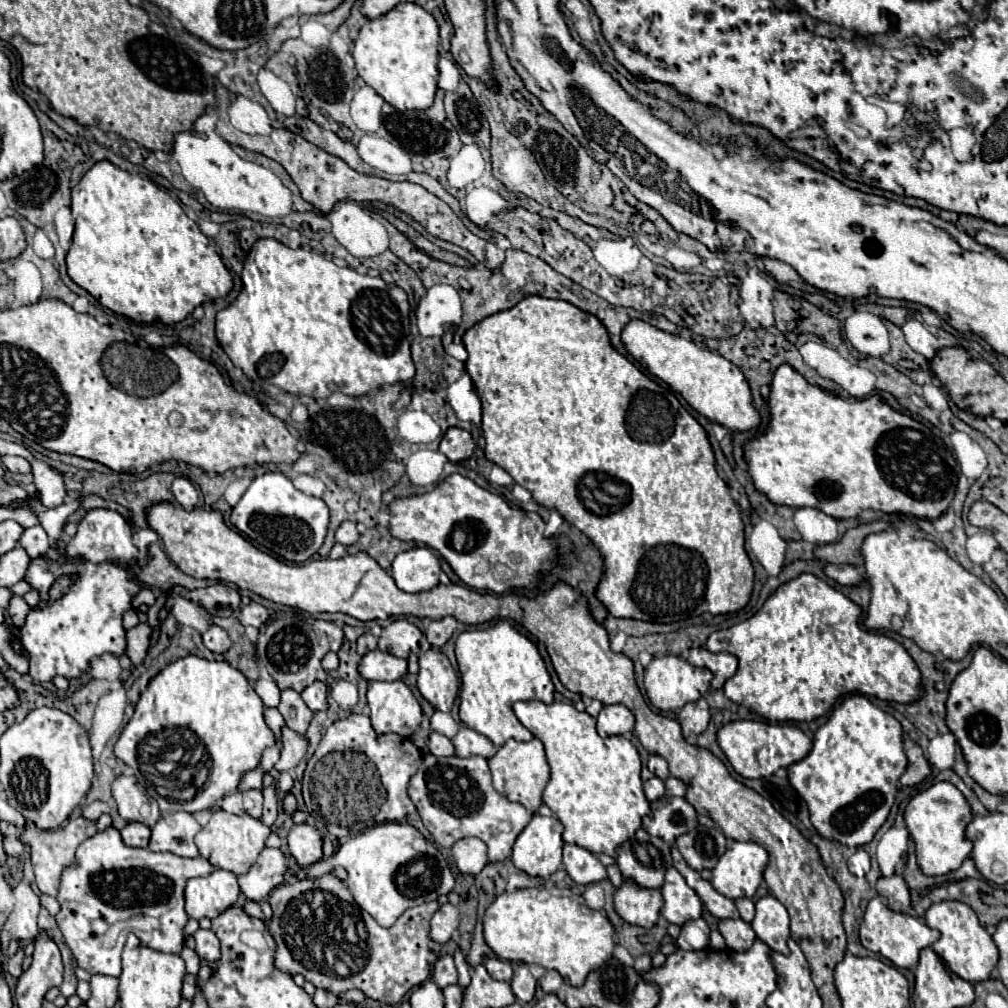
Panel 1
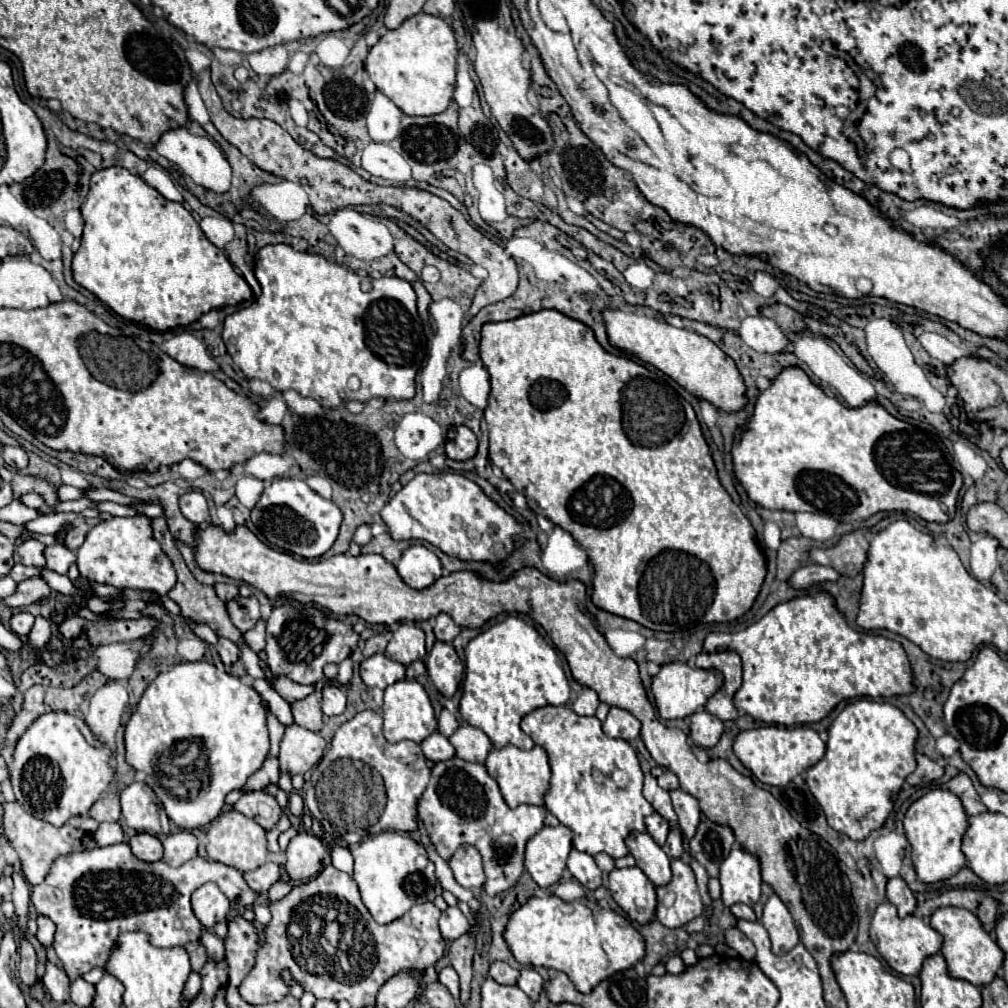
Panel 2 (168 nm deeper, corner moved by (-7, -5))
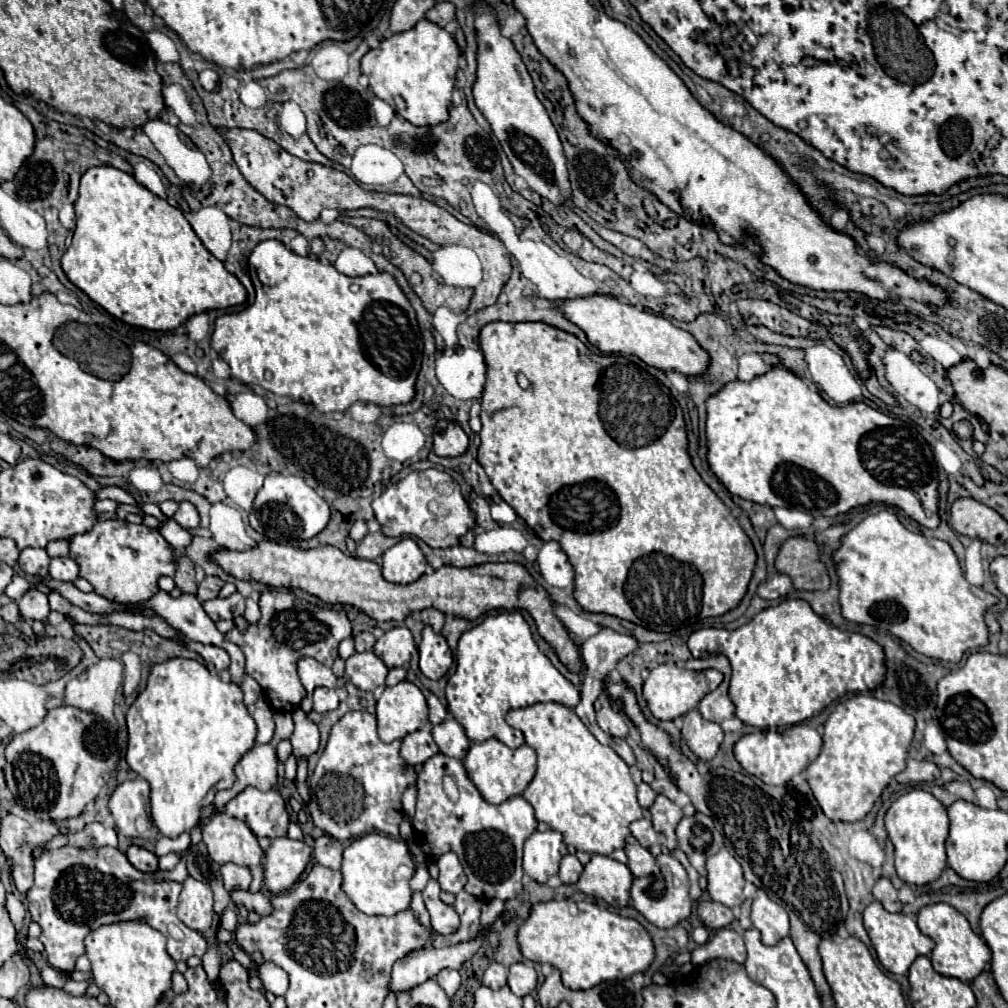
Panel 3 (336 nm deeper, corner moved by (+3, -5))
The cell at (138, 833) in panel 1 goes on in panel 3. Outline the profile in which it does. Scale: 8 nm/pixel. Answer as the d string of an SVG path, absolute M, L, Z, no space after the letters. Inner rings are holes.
M130 846L128 852L126 852L126 856L128 856L130 864L132 864L134 868L138 868L140 872L150 872L150 874L152 874L152 872L158 870L158 858L156 858L152 852L144 850L144 848Z

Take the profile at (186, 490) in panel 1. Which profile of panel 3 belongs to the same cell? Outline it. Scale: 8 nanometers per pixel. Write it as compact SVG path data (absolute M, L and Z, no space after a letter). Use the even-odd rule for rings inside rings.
M180 502L180 508L176 510L174 520L176 520L182 528L186 528L186 530L192 530L192 528L196 528L196 526L200 524L196 506L190 504L190 502Z

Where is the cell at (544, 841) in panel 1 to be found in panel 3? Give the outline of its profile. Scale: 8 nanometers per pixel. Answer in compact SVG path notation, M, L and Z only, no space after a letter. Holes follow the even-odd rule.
M536 830L524 844L524 872L536 882L546 882L550 876L558 874L560 860L566 854L568 848L560 832Z

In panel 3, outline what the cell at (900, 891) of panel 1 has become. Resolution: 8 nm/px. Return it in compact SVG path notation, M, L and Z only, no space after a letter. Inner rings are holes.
M880 878L872 890L874 898L888 910L888 912L900 912L902 904L898 900L898 890L892 886L888 878Z

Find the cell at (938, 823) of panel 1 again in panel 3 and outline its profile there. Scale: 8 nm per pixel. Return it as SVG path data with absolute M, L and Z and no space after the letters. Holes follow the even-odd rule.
M910 790L896 798L884 816L888 838L894 844L894 866L900 880L906 884L928 884L946 868L944 840L948 836L946 808L930 792Z

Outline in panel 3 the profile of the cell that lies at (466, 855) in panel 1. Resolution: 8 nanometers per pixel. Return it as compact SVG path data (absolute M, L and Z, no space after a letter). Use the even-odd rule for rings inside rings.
M454 852L442 854L436 860L436 864L438 864L438 870L440 870L438 882L440 882L442 890L458 894L464 888L464 884L466 884L466 876L464 876L464 872L460 868L460 862L456 860L456 854Z

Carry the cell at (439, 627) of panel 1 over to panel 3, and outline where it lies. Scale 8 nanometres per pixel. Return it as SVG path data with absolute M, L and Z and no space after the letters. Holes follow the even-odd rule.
M426 608L426 610L422 610L418 616L420 616L420 620L422 620L424 624L432 626L436 632L440 632L442 626L444 626L444 614L442 614L440 610L436 610L436 608Z

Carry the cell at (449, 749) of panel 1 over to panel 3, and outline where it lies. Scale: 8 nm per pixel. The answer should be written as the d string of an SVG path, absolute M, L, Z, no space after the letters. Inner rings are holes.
M418 730L418 732L404 736L400 756L406 760L406 764L410 766L424 764L434 754L438 754L438 746L432 740L432 734L428 730Z

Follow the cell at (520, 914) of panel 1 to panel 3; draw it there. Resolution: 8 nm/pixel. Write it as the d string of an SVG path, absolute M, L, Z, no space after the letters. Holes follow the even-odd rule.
M552 900L534 906L530 918L518 930L518 944L526 958L534 962L548 962L558 968L564 984L572 990L588 990L604 980L628 980L636 972L646 972L654 960L654 942L638 920L598 908L596 904L574 900Z

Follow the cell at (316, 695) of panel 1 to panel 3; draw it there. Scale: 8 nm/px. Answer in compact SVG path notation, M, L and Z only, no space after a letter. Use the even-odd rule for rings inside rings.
M316 688L312 700L314 700L314 710L320 714L326 714L326 712L338 708L338 696L330 688Z

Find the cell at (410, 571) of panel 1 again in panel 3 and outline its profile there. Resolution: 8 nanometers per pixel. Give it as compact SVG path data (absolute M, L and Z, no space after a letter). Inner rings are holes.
M404 538L382 554L382 576L394 584L410 584L426 570L426 558L412 538Z

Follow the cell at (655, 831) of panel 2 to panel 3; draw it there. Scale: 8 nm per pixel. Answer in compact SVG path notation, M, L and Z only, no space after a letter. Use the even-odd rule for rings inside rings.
M642 818L638 822L632 822L630 824L630 830L632 830L632 836L644 846L644 848L650 848L654 844L654 840L658 840L654 828L652 828L652 822L648 818Z

